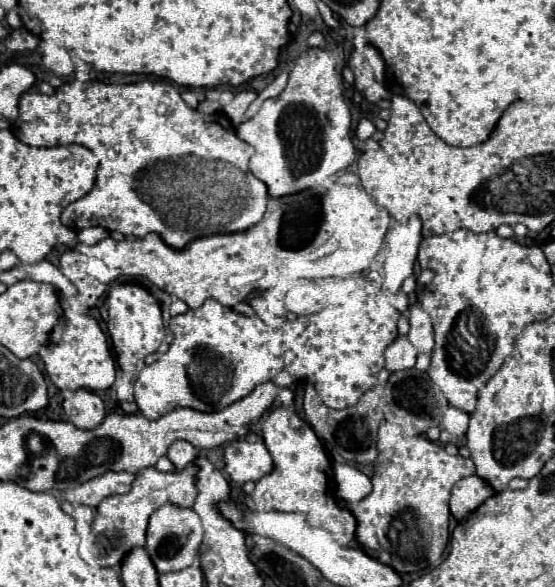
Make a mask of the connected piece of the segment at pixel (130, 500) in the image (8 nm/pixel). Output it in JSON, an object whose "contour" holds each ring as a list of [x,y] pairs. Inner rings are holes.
{"contour":[[[191,464],[187,468],[183,468],[181,472],[159,472],[155,468],[147,468],[141,470],[131,486],[131,490],[127,494],[115,494],[105,498],[99,506],[97,506],[97,514],[93,520],[93,530],[99,536],[105,536],[109,540],[109,536],[121,536],[117,538],[117,544],[107,544],[107,548],[99,546],[97,558],[103,566],[115,566],[123,560],[123,556],[133,548],[133,546],[145,546],[145,528],[147,528],[147,520],[149,516],[165,502],[175,504],[175,506],[185,506],[189,508],[197,496],[197,488],[195,488],[195,472],[197,468]]]}

